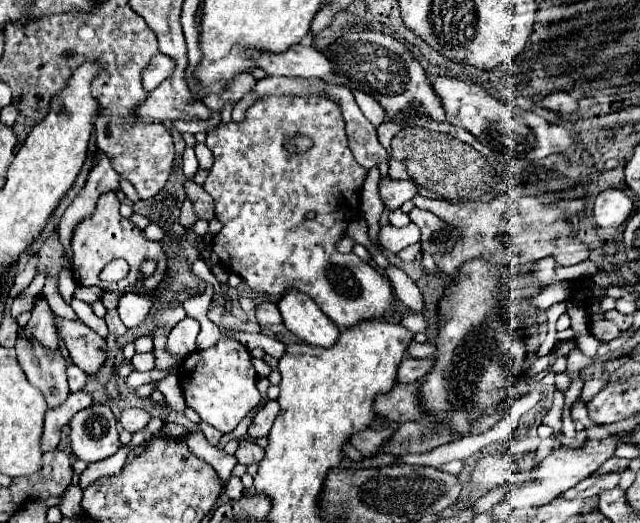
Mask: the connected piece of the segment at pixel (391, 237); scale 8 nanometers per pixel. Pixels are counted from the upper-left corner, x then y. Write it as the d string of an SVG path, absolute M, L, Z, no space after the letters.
M410 223L406 227L394 227L394 225L384 225L380 227L380 245L392 253L398 253L402 251L404 247L412 245L412 243L418 243L420 241L420 229Z

